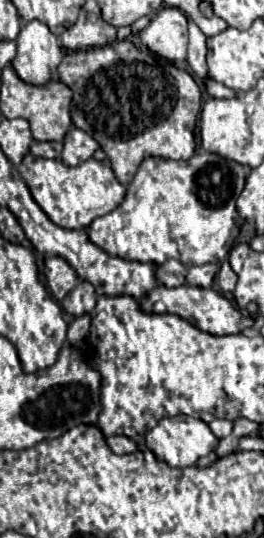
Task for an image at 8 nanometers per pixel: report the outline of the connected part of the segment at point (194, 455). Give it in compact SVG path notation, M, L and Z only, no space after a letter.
M188 415L166 417L146 433L146 449L152 451L156 459L168 463L170 467L192 467L200 457L212 453L216 445L218 445L218 439L210 431L210 427L202 419L188 417Z

